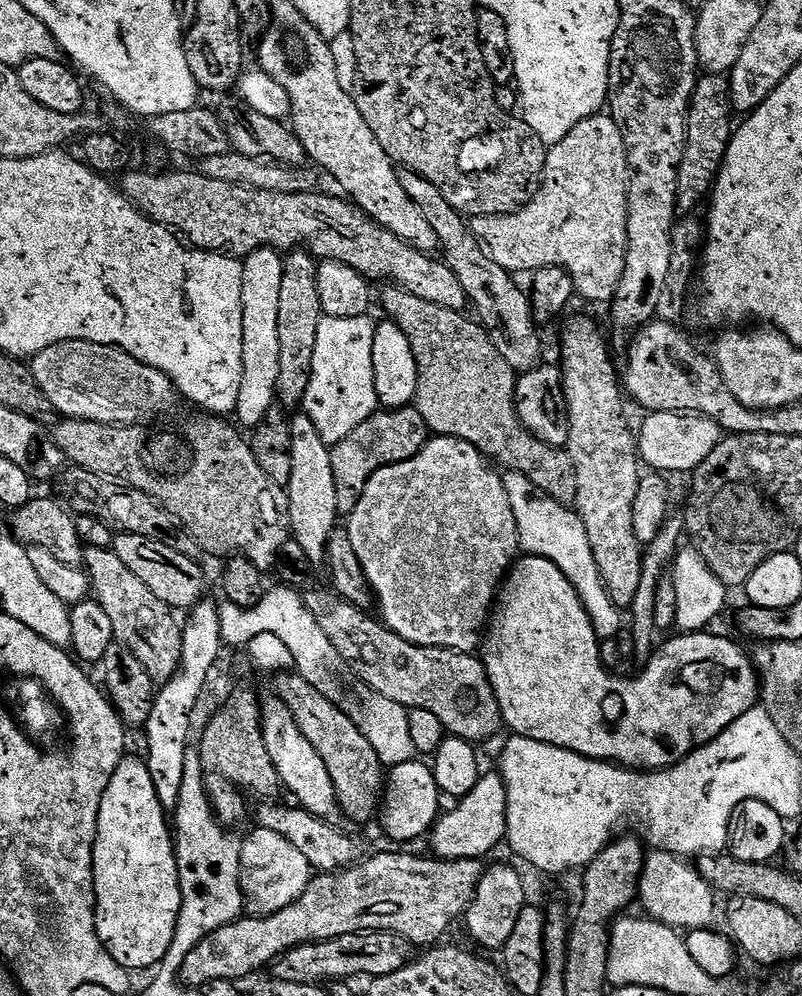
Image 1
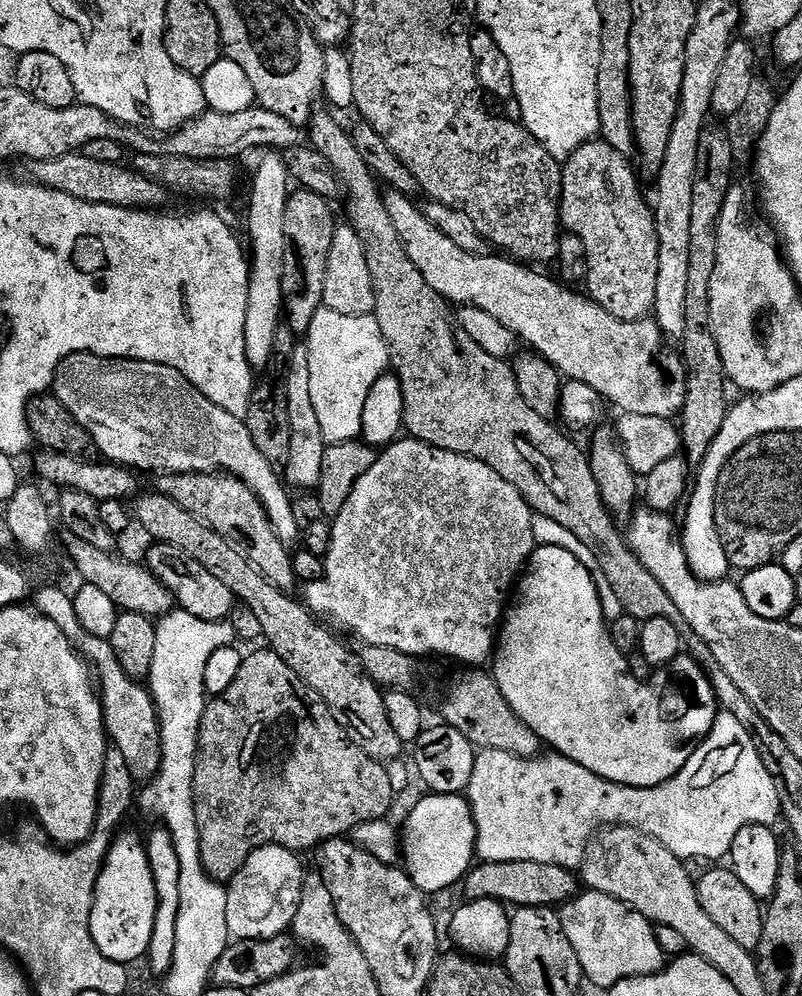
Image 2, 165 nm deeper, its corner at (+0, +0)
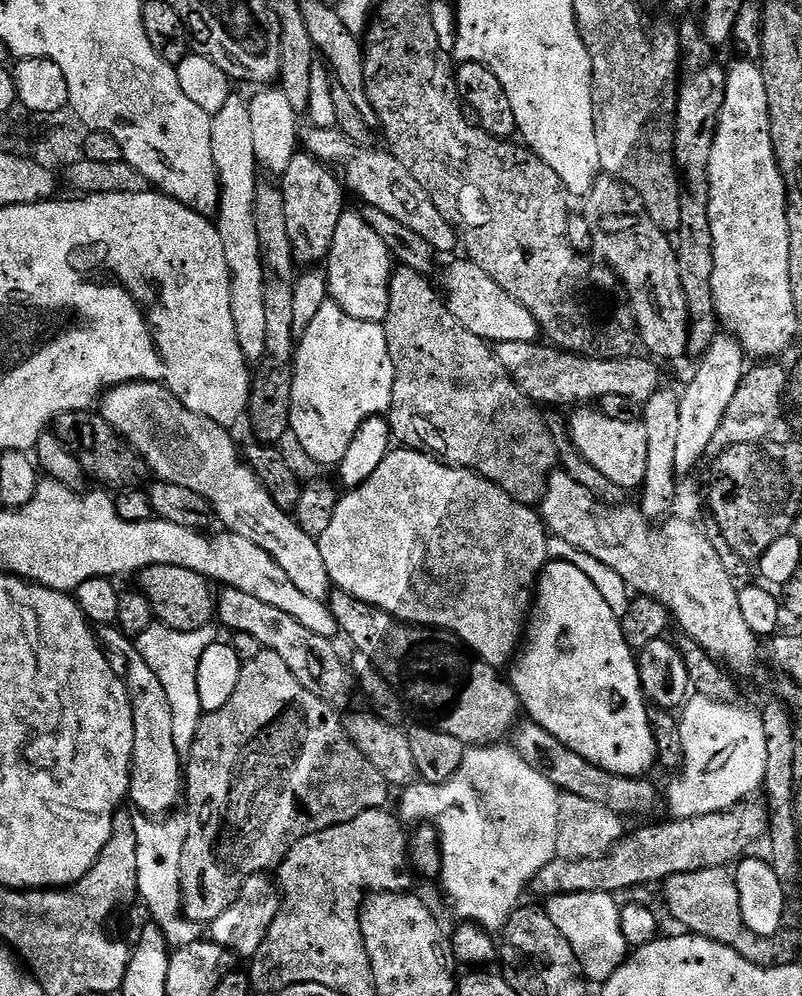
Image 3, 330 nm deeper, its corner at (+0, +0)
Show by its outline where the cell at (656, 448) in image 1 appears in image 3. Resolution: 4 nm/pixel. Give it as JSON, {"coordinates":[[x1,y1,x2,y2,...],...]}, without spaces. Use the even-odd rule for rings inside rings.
{"coordinates":[[592,406,573,411,570,416,570,435,576,448,597,470,602,470,610,482,618,482,626,490,639,489,646,478,646,460,650,454,650,442,643,423,618,422,603,410,596,412]]}

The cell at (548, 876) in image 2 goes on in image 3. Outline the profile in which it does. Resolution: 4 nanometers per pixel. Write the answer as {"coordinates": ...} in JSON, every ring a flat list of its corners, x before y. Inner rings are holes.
{"coordinates":[[741,802,725,812,711,812,694,818,678,820,669,819,669,824,648,824,637,832,629,831,616,847,611,848,605,856,598,858,582,858,567,860,561,856,546,862,542,870,532,879,531,891,536,891,541,898,561,896,562,894,594,894,595,892,610,892,621,894,627,888,640,888,643,884,659,885,669,880,674,874,690,874,694,870,710,870,711,868,728,868,735,865,745,855,747,848,752,848,760,839,769,835,768,809,763,803]]}

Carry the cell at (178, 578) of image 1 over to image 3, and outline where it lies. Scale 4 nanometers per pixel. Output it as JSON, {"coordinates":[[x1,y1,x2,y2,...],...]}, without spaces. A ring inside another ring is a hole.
{"coordinates":[[225,587,219,593,216,615,219,623,228,627,229,633,250,634,253,638,258,638,261,649,276,652,278,658,282,658,282,662,290,666,290,674,294,674,294,678,298,678,298,682,302,682,306,690,322,698,322,702,337,710,344,710,347,706,348,699,352,696,352,688,354,692,354,678,346,660,336,653,329,637,314,634,314,630,306,630,306,626,286,614,286,610,278,610,276,604,270,606,237,588]]}

